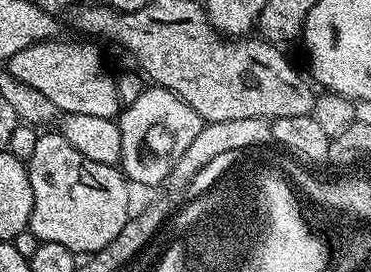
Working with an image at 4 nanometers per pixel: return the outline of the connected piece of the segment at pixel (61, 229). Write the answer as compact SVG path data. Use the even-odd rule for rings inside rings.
M60 131L38 136L27 168L33 192L28 232L34 233L38 242L63 243L75 255L92 255L111 243L130 221L131 185L122 170L79 155Z

